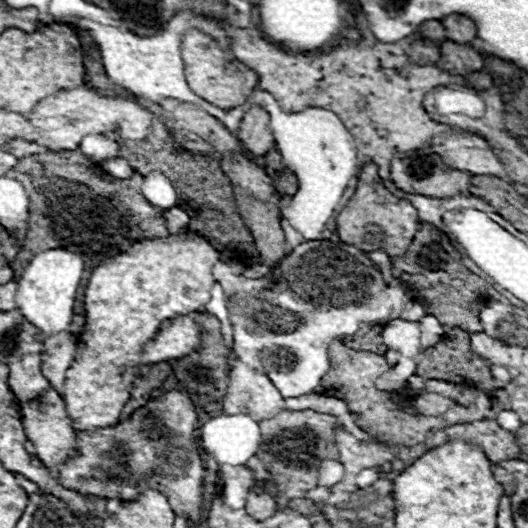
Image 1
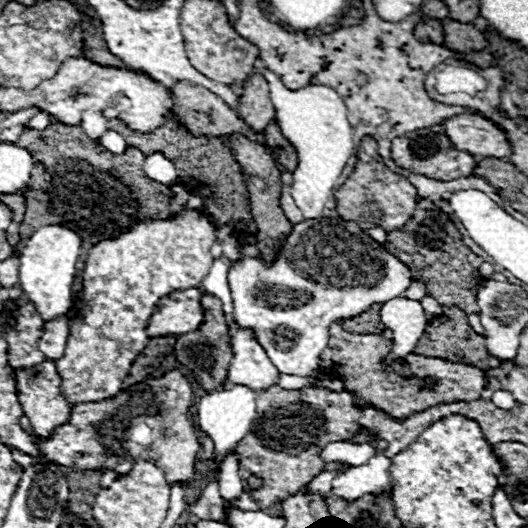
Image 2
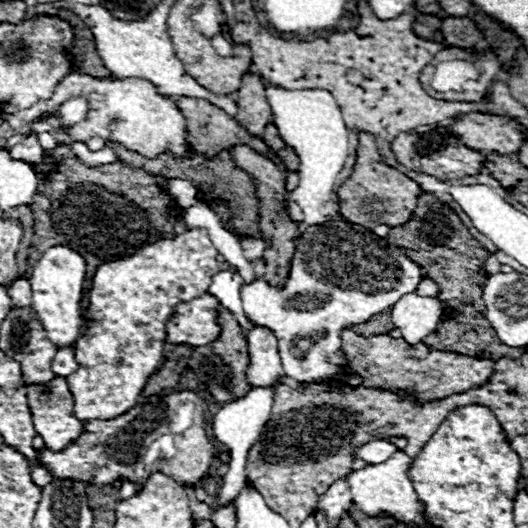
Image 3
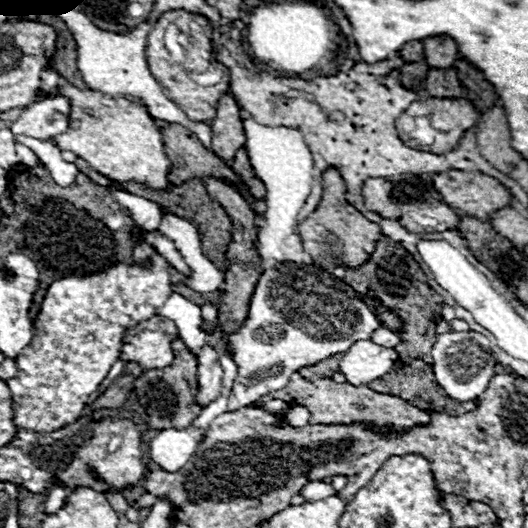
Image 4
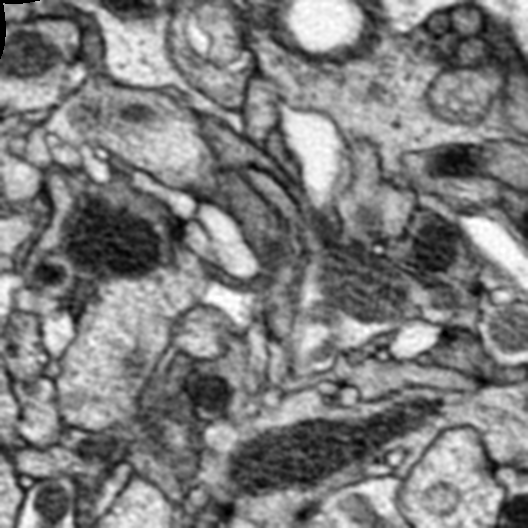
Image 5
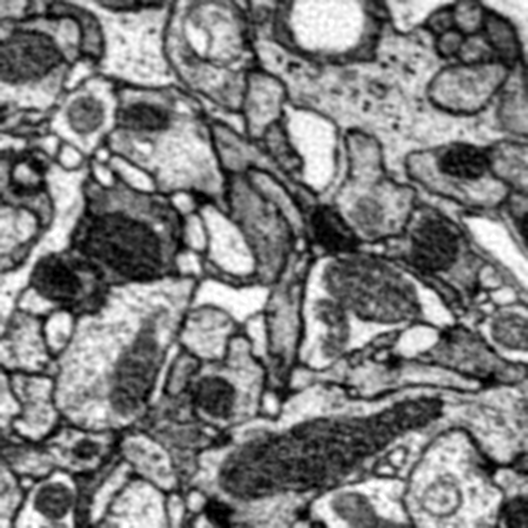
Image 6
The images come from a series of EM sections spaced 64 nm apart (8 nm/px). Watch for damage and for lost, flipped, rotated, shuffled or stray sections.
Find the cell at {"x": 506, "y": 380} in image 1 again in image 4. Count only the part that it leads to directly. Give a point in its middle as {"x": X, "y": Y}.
{"x": 458, "y": 352}

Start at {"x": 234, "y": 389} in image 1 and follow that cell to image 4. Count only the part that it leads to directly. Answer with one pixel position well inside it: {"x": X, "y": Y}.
{"x": 210, "y": 375}

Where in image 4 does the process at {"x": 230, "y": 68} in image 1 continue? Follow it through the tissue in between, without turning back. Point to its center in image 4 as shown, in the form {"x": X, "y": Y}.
{"x": 199, "y": 103}

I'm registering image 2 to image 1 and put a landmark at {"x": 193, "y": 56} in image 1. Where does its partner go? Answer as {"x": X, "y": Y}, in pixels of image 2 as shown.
{"x": 194, "y": 33}

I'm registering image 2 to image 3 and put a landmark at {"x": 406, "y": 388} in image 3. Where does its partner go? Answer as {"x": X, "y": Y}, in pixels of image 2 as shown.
{"x": 392, "y": 389}

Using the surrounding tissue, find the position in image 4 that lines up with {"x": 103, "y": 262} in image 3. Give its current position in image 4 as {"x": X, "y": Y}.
{"x": 59, "y": 273}

